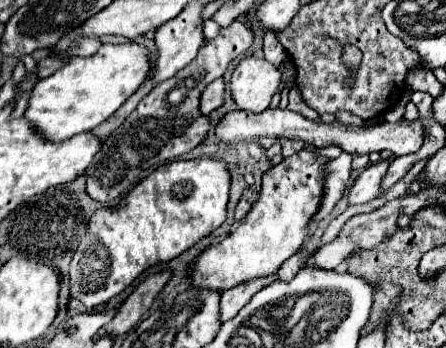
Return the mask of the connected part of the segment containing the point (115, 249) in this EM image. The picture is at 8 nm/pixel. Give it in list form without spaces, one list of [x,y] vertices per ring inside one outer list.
[[[201,157],[189,161],[173,161],[155,169],[155,173],[147,175],[143,181],[135,185],[127,193],[127,197],[109,209],[99,209],[89,219],[89,229],[79,241],[79,247],[73,255],[69,277],[71,277],[71,295],[79,299],[85,307],[93,309],[97,305],[105,305],[109,299],[119,295],[125,287],[133,283],[145,269],[167,263],[193,247],[199,239],[207,237],[213,229],[217,229],[227,217],[227,201],[229,201],[229,185],[231,175],[225,161]]]

